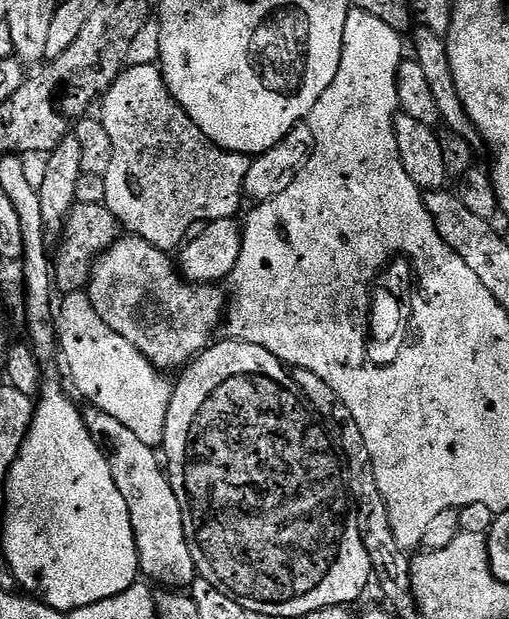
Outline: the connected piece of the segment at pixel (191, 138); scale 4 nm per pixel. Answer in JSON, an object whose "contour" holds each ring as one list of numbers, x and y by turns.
{"contour":[[158,64,124,68,103,94,102,105,101,120,113,143,113,159,103,174,105,204,128,234,153,243,153,247,158,249,172,251,175,248,178,250,196,227,236,216,239,204,245,201,243,184,245,175,249,175,252,158,241,153,230,153,228,149,218,149,171,98]]}

